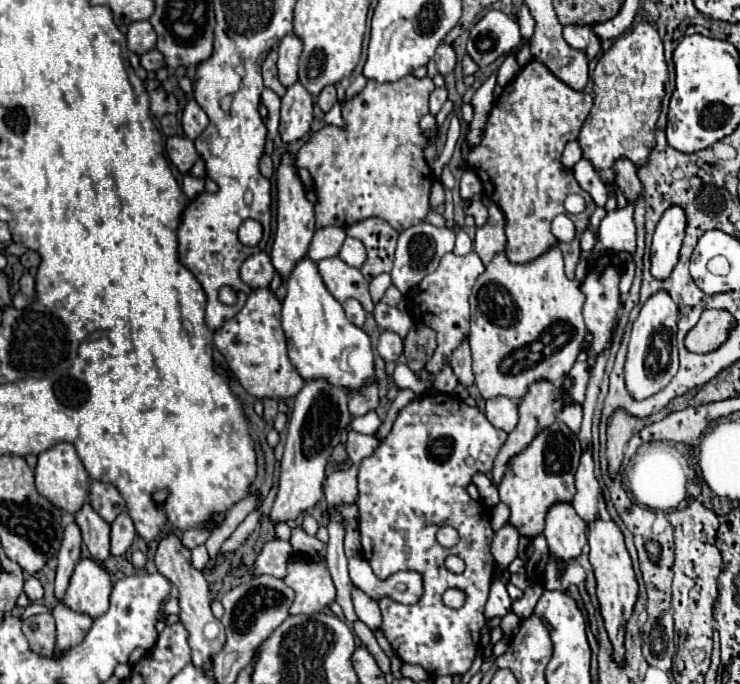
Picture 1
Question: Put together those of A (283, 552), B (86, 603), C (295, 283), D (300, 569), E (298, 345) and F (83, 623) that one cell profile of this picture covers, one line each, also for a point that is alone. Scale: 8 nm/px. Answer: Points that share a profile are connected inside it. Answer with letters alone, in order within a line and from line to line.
A
B
C E
D
F

